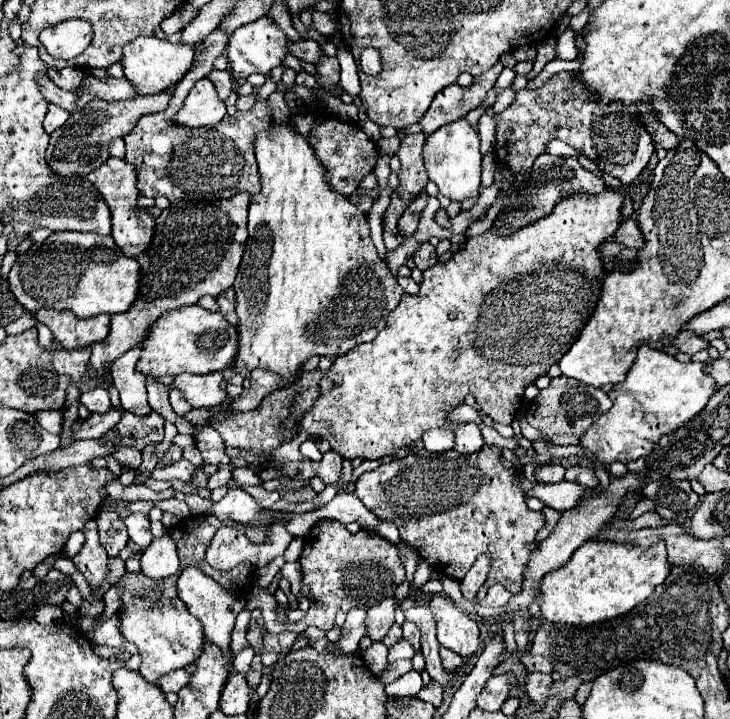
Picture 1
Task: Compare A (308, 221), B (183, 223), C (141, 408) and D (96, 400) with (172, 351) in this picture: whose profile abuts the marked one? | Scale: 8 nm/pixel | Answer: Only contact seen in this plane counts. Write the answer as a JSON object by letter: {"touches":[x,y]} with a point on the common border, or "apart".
{"A":{"touches":[239,346]},"B":{"touches":[161,316]},"C":{"touches":[138,363]},"D":"apart"}

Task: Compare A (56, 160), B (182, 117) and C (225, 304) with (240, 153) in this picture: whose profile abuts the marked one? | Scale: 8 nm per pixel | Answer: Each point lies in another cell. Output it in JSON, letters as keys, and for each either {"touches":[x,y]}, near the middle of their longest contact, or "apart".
{"A":{"touches":[140,117]},"B":{"touches":[198,127]},"C":"apart"}

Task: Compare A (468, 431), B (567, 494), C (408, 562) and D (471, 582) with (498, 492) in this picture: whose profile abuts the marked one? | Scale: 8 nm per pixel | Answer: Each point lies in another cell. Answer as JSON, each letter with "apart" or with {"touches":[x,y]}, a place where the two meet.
{"A":{"touches":[467,453]},"B":{"touches":[520,485]},"C":{"touches":[414,549]},"D":{"touches":[474,562]}}

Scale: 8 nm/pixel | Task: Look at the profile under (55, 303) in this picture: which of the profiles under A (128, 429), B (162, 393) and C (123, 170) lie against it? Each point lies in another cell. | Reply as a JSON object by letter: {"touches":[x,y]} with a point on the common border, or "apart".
{"A":"apart","B":"apart","C":{"touches":[119,248]}}

